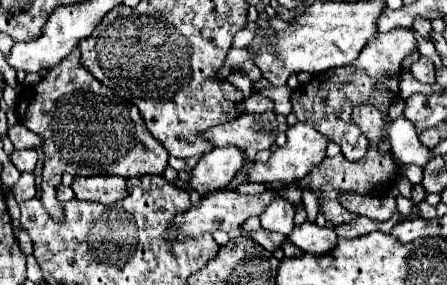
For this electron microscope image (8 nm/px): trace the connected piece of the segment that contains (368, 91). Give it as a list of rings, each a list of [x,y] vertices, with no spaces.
[[[394,29],[390,33],[374,35],[374,39],[366,43],[366,47],[360,51],[358,59],[354,59],[352,65],[330,69],[320,77],[312,77],[310,83],[300,85],[290,97],[292,113],[298,117],[298,121],[314,123],[318,133],[338,143],[346,159],[352,159],[352,161],[362,159],[368,151],[368,139],[352,123],[350,119],[352,109],[356,105],[366,103],[376,107],[382,113],[388,113],[390,101],[394,103],[400,95],[402,59],[412,51],[416,51],[416,39],[410,29]]]

